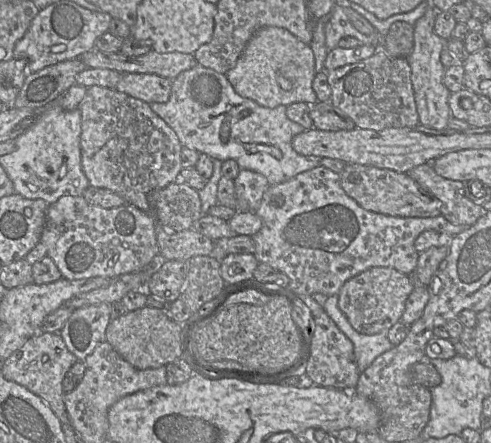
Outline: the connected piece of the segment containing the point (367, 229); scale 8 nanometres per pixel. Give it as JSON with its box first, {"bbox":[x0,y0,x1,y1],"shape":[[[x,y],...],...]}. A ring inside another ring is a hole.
{"bbox":[252,166,470,297],"shape":[[[323,166],[270,185],[255,213],[262,220],[261,229],[252,236],[257,260],[285,273],[290,279],[291,292],[304,295],[321,293],[327,297],[337,296],[347,280],[372,267],[390,267],[412,276],[419,256],[414,243],[422,232],[433,230],[452,238],[470,227],[454,225],[442,215],[428,218],[398,217],[366,210],[345,193],[341,187],[340,174]]]}

